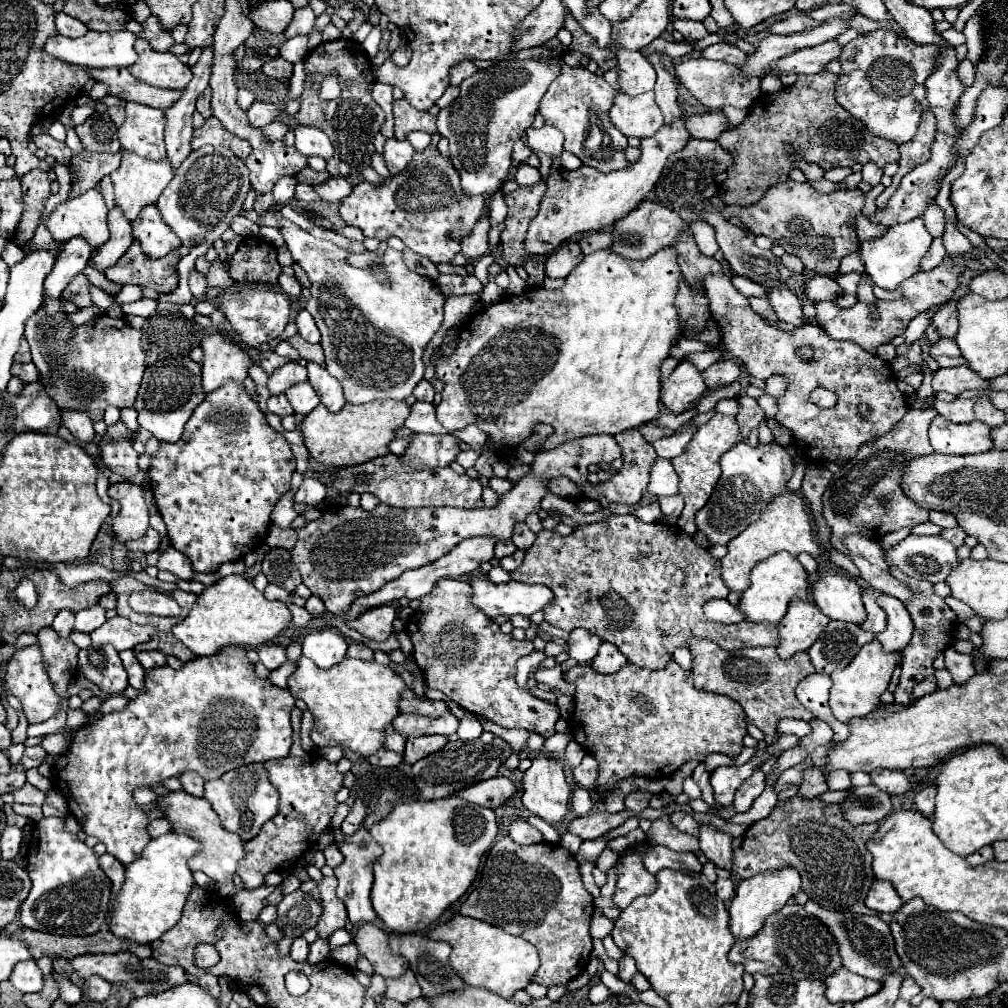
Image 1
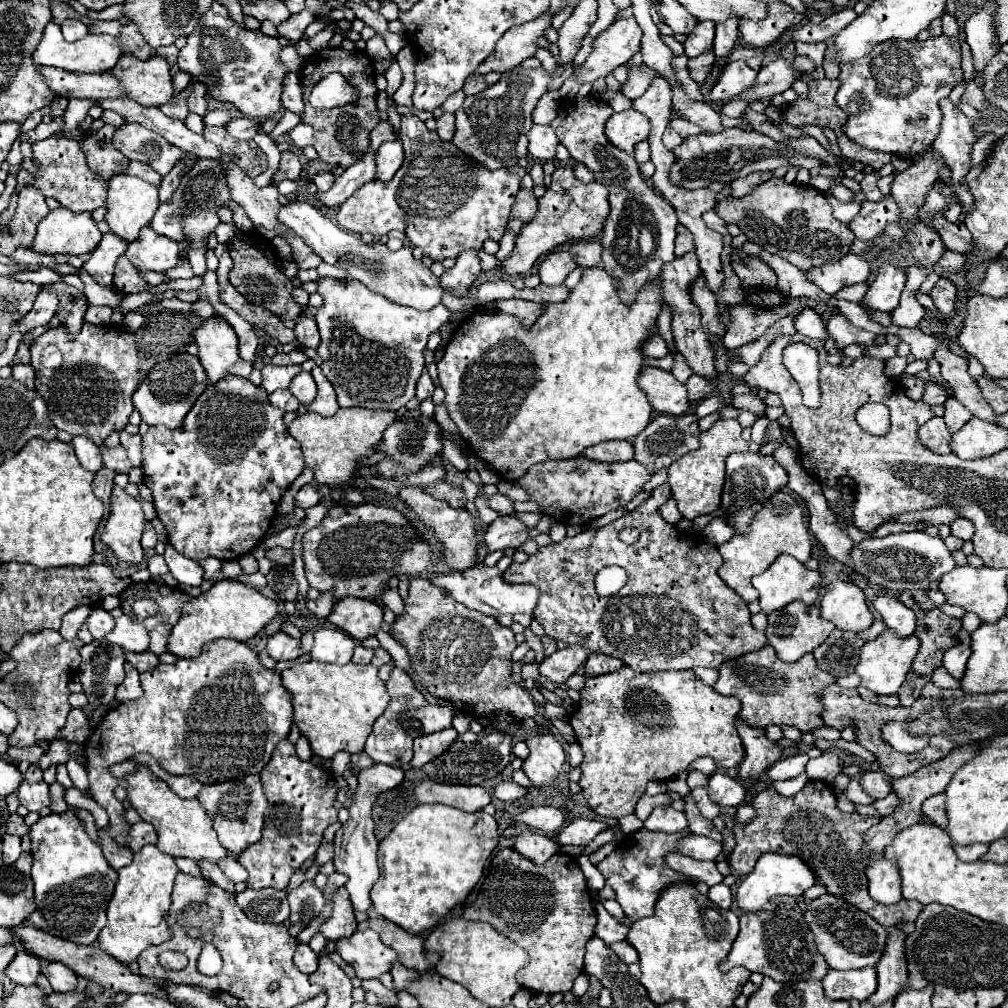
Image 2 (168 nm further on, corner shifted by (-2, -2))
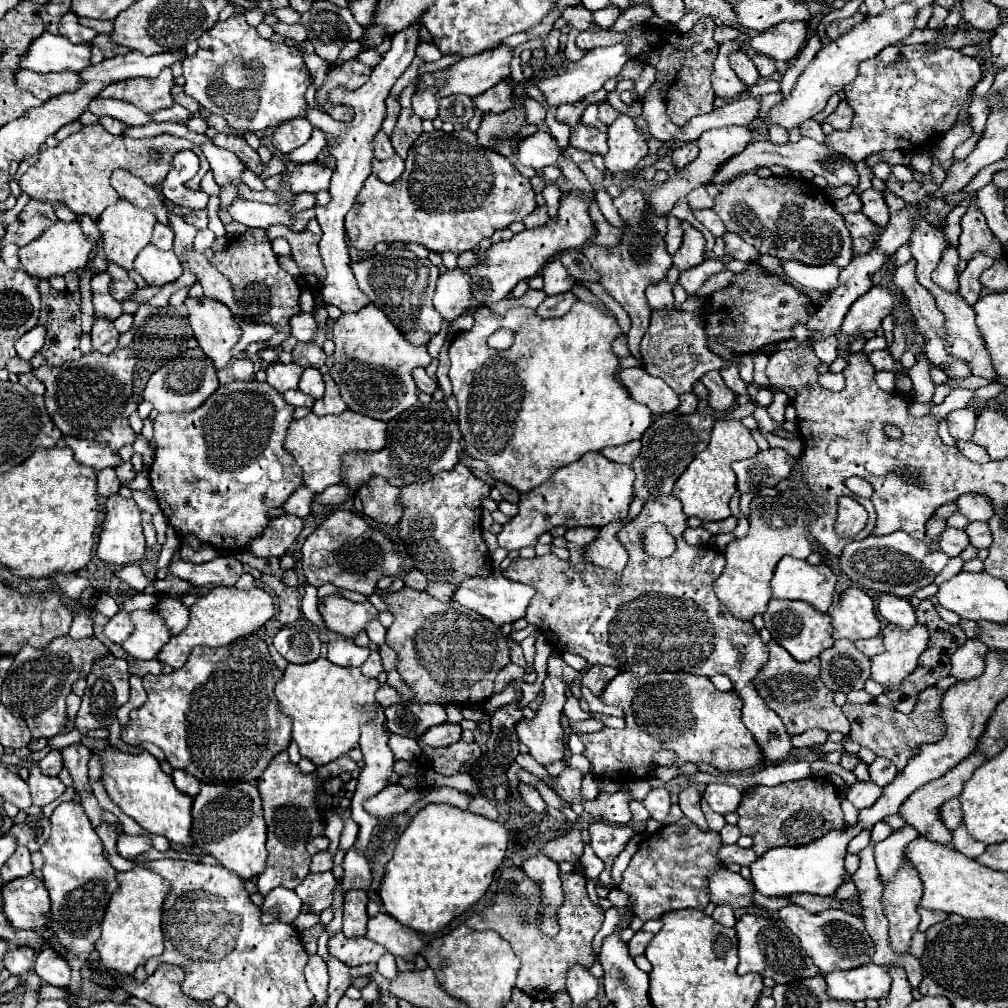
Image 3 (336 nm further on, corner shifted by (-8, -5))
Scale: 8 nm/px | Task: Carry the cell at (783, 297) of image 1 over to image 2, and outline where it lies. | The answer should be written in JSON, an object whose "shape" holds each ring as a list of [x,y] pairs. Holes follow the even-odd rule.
{"shape":[[[804,307],[796,317],[794,317],[794,327],[798,333],[806,335],[806,337],[818,337],[820,341],[826,339],[826,327],[820,319],[820,315],[810,309],[810,307]]]}

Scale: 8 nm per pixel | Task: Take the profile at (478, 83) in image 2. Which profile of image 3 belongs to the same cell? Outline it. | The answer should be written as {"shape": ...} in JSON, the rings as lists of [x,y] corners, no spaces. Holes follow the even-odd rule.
{"shape":[[[500,82],[500,84],[492,86],[488,92],[480,94],[478,98],[472,98],[472,100],[484,114],[502,114],[502,112],[514,108],[512,96],[514,94],[512,94],[508,82]]]}

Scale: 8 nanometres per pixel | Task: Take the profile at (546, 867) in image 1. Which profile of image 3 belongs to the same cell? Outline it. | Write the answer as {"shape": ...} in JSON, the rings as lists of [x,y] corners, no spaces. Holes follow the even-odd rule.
{"shape":[[[502,868],[498,880],[498,894],[492,908],[486,908],[466,920],[472,930],[494,930],[504,940],[510,942],[514,954],[520,958],[520,970],[516,978],[516,988],[532,996],[534,1000],[550,1000],[560,988],[566,988],[566,972],[572,964],[582,964],[590,968],[594,962],[592,938],[602,928],[604,910],[594,906],[586,892],[586,880],[574,872],[562,876],[564,904],[558,912],[560,932],[556,938],[546,938],[536,932],[536,908],[540,908],[540,894],[536,884],[524,876],[520,868]]]}

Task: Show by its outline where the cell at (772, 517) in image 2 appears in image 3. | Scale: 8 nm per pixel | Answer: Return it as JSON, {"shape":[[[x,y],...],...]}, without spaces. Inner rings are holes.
{"shape":[[[790,492],[778,496],[756,496],[750,502],[750,530],[744,538],[734,540],[726,546],[726,566],[718,576],[716,584],[712,584],[716,596],[728,612],[732,612],[738,620],[752,620],[756,614],[764,614],[766,606],[772,598],[768,590],[768,582],[772,580],[774,568],[782,556],[792,558],[808,558],[812,552],[808,532],[806,532],[806,510]]]}

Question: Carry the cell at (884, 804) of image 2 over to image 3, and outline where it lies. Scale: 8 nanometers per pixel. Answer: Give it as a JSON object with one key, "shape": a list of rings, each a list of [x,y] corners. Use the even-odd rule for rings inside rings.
{"shape":[[[972,752],[972,754],[966,756],[960,764],[956,764],[952,770],[948,770],[942,778],[936,778],[936,780],[928,782],[926,786],[918,788],[918,790],[904,802],[904,806],[902,806],[902,810],[900,810],[900,814],[904,816],[904,820],[906,820],[908,824],[912,824],[922,836],[926,834],[928,840],[948,846],[948,844],[952,842],[952,832],[940,822],[940,818],[938,818],[938,808],[940,808],[940,804],[944,804],[944,802],[950,800],[952,796],[960,796],[964,784],[972,778],[972,772],[974,772],[980,764],[984,764],[984,760],[986,760],[986,758],[984,758],[982,752]]]}

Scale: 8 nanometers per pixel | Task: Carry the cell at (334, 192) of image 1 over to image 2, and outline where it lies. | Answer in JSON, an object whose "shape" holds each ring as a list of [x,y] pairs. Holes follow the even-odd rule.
{"shape":[[[318,173],[314,179],[312,179],[318,187],[318,191],[328,191],[332,185],[334,185],[334,175],[332,173]]]}

